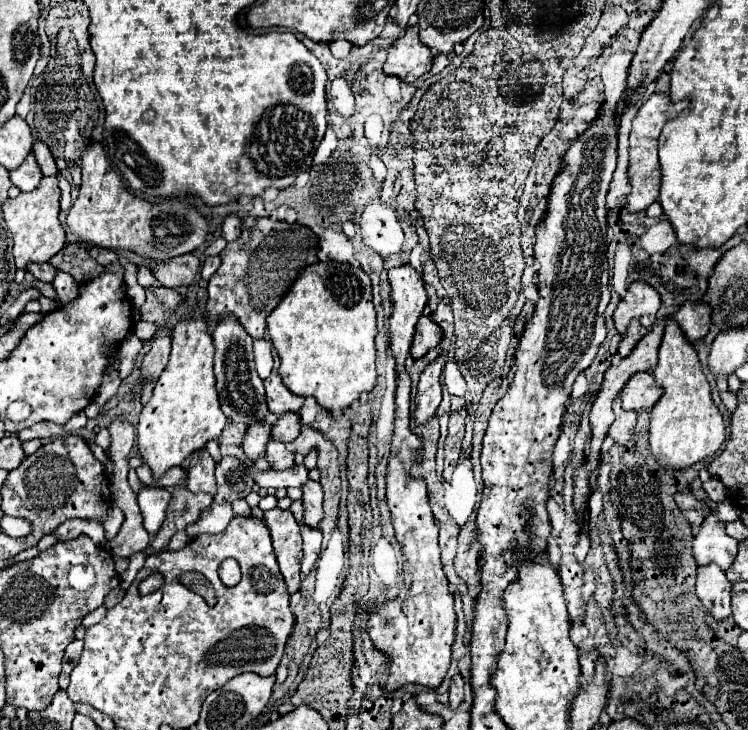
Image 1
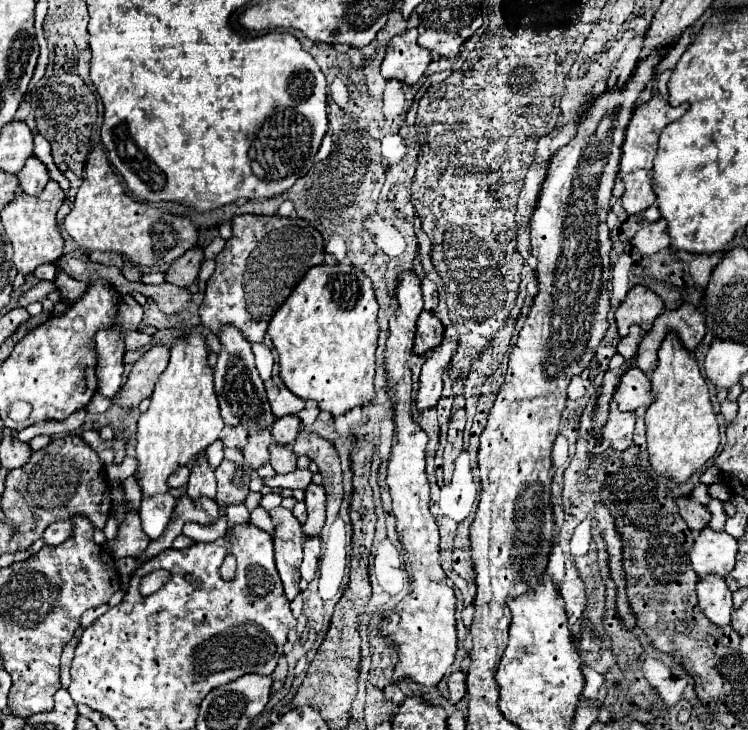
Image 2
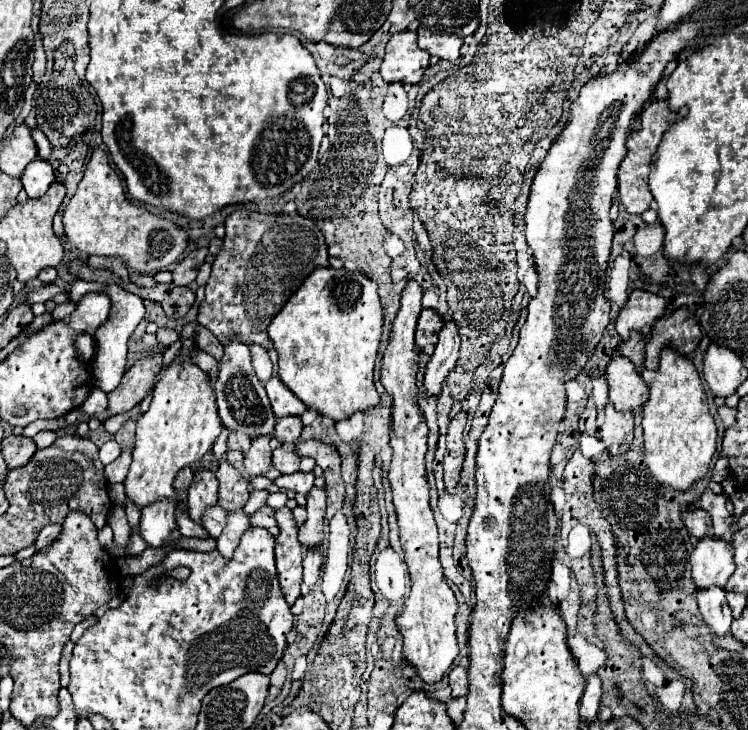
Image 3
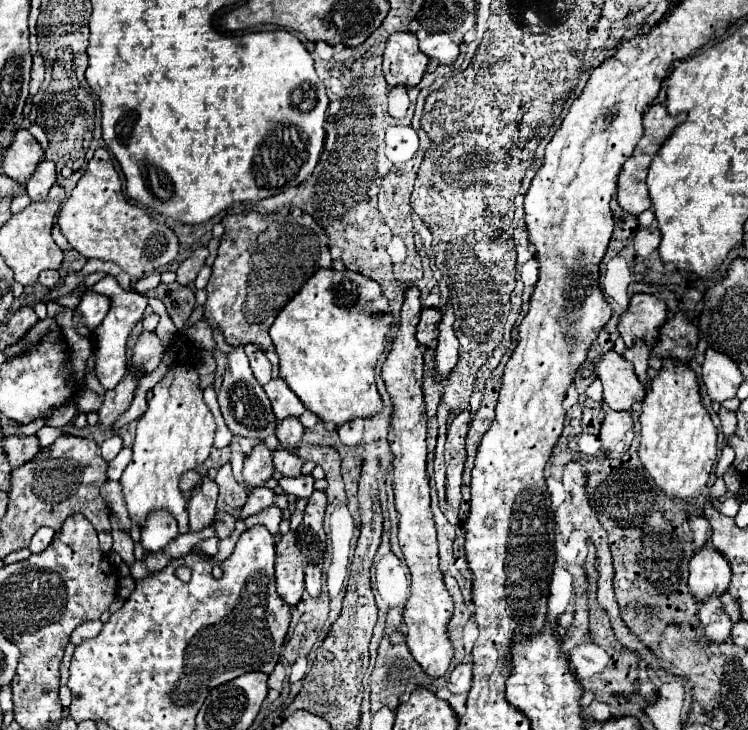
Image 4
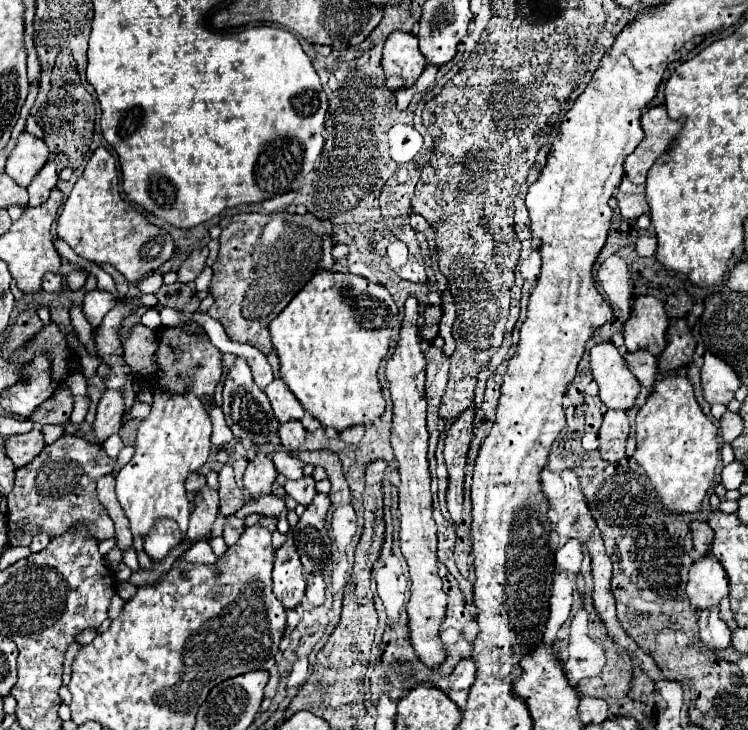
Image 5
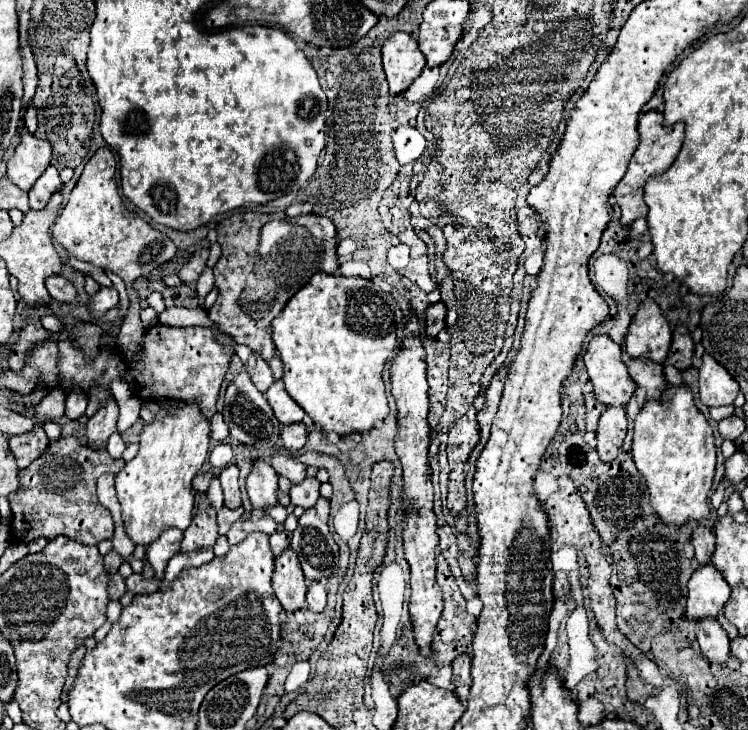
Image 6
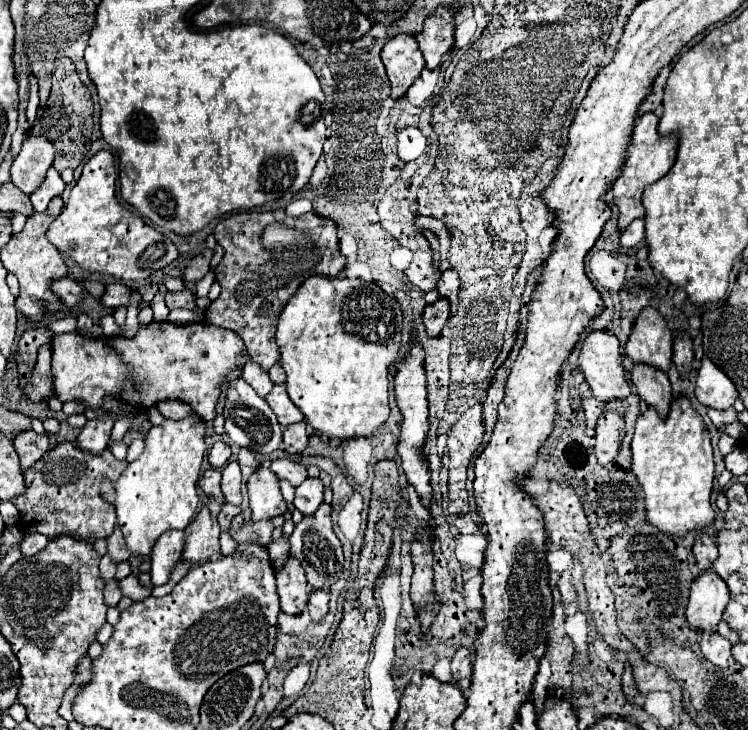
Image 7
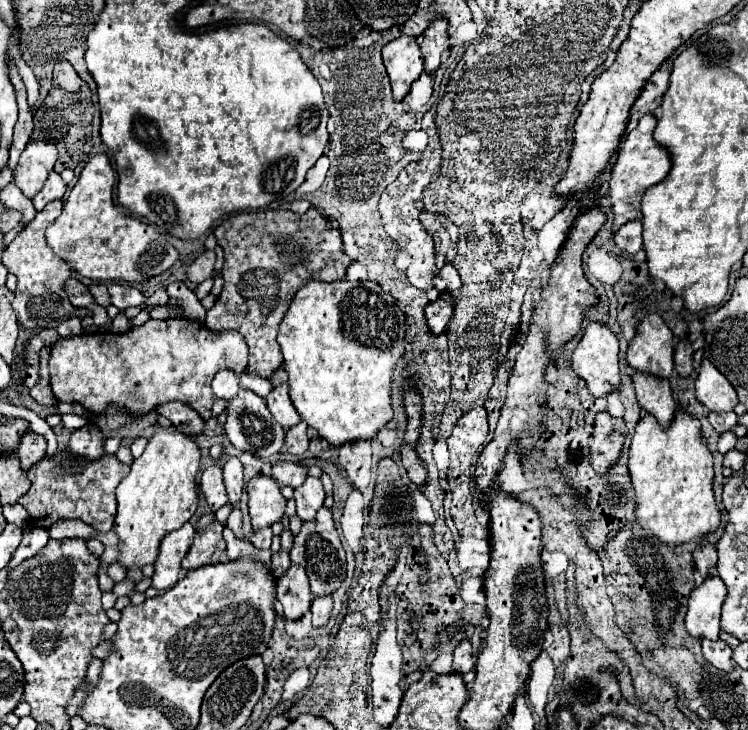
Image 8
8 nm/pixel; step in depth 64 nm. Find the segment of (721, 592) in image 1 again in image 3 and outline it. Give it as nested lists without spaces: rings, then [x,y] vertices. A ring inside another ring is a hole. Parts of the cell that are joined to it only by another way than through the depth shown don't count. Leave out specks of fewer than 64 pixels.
[[[704,588],[704,592],[698,592],[696,596],[698,596],[702,618],[712,628],[712,632],[718,636],[724,636],[726,632],[730,632],[732,612],[726,600],[726,590],[724,588]]]

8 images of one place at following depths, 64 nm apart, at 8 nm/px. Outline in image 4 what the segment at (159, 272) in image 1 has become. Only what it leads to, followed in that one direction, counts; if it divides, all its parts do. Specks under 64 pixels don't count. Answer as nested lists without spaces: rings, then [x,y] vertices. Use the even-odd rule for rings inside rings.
[[[206,246],[196,248],[196,250],[192,252],[192,256],[186,258],[186,260],[178,266],[178,270],[176,270],[176,282],[180,282],[180,284],[190,284],[190,282],[194,282],[194,278],[198,276],[200,268],[202,268],[204,262],[206,262],[206,256],[208,256],[208,248],[206,248]]]

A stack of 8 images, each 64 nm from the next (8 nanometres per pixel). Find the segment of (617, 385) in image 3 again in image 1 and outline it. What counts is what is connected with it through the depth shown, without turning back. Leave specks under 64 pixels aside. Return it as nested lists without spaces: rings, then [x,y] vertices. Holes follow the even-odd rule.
[[[650,372],[634,374],[620,392],[622,408],[624,410],[652,410],[654,404],[660,400],[662,388],[656,384]]]

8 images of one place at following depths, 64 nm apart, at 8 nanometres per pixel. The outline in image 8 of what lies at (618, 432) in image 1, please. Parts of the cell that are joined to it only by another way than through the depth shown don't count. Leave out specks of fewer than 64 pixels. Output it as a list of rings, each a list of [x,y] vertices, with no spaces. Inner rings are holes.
[[[608,412],[596,414],[590,452],[592,452],[592,468],[598,474],[604,474],[618,460],[626,432],[628,430],[622,418],[614,418]]]

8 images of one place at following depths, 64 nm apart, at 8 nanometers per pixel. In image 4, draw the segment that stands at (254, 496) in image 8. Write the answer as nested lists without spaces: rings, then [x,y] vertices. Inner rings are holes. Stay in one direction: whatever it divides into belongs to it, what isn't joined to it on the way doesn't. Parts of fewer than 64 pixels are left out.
[[[264,442],[252,448],[252,452],[244,460],[244,484],[248,488],[258,488],[262,482],[270,480],[274,472],[272,464],[272,452]]]

